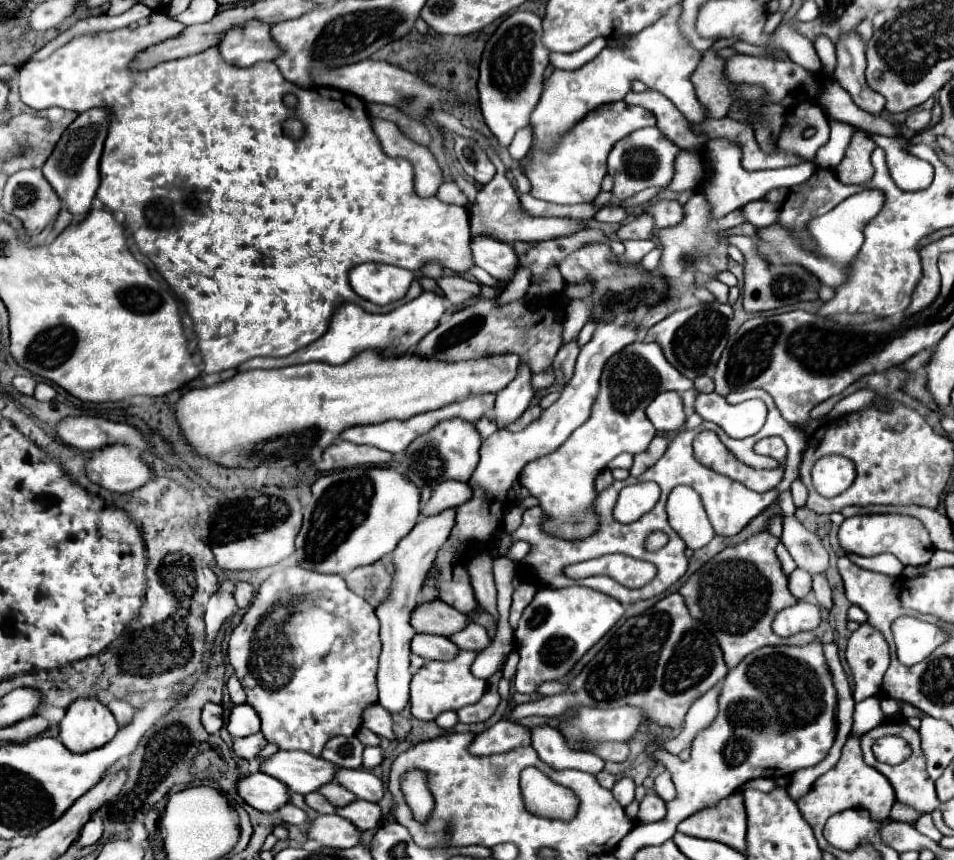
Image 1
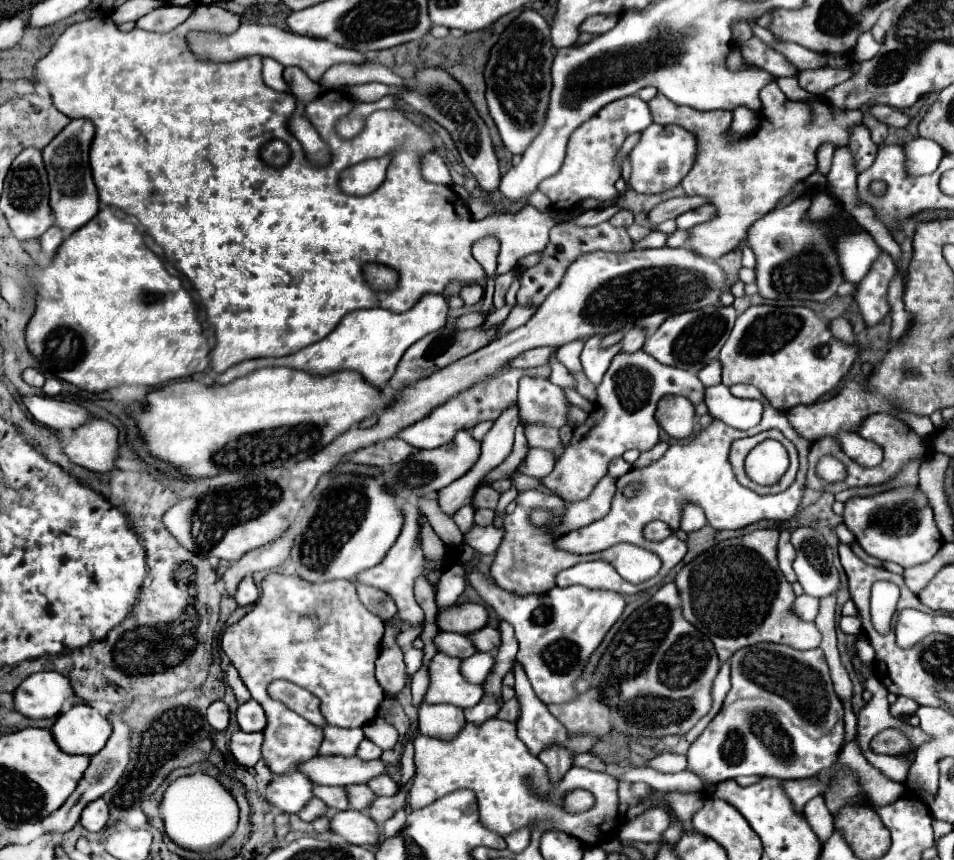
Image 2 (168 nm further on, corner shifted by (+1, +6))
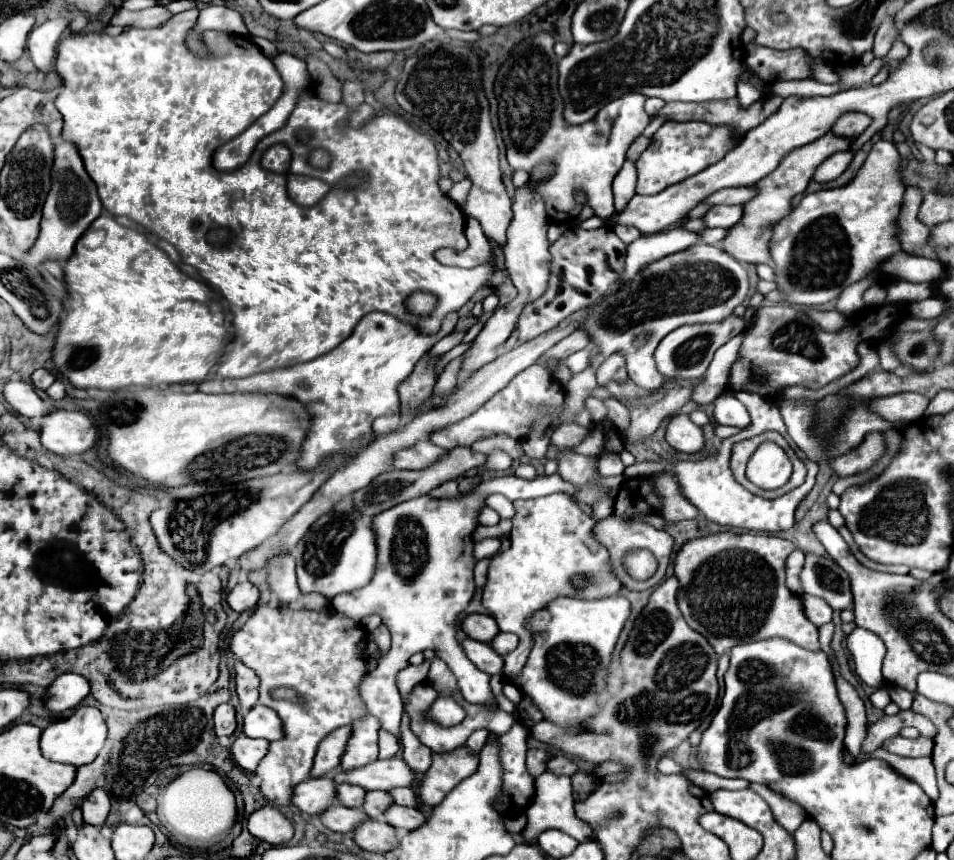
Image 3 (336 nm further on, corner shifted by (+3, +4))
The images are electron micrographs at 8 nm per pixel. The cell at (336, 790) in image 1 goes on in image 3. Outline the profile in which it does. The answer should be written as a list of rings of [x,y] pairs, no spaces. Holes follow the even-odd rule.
[[[366,792],[362,810],[364,810],[370,818],[380,818],[382,812],[384,812],[390,804],[392,804],[392,798],[390,798],[388,792]]]

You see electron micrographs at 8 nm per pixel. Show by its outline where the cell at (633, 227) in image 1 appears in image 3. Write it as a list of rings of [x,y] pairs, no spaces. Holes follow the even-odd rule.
[[[726,188],[726,190],[718,190],[716,194],[712,194],[710,198],[704,198],[702,204],[714,206],[714,204],[744,204],[754,196],[754,192],[748,188]]]

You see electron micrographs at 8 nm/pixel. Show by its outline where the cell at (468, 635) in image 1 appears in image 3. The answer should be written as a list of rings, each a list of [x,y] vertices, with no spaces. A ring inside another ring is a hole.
[[[500,632],[500,634],[490,642],[490,646],[492,646],[500,656],[504,656],[506,652],[510,652],[516,644],[518,644],[518,638],[516,638],[514,634],[504,634],[504,632]]]

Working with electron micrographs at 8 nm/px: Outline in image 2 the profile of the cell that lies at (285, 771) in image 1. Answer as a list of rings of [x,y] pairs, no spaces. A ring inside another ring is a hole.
[[[314,756],[312,760],[300,764],[298,768],[306,776],[312,776],[314,784],[324,786],[350,786],[366,784],[380,774],[388,774],[382,760],[364,762],[358,756]]]

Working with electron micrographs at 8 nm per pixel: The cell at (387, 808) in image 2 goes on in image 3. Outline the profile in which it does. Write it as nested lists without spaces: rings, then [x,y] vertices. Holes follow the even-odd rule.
[[[390,804],[390,810],[386,810],[384,820],[390,826],[398,828],[398,830],[414,830],[414,828],[418,828],[426,820],[426,816],[418,808]]]

